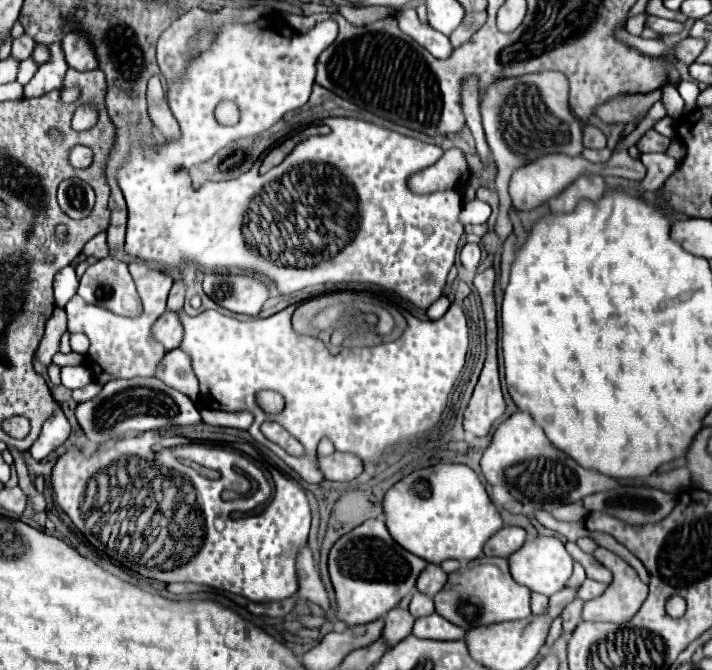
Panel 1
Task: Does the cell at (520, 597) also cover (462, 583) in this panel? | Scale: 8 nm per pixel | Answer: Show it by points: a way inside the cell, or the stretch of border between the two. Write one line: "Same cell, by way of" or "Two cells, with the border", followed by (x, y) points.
Same cell, by way of (491, 601)

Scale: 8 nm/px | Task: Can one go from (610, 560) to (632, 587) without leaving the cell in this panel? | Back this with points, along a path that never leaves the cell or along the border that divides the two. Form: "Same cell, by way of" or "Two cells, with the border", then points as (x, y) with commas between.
Same cell, by way of (619, 574)

